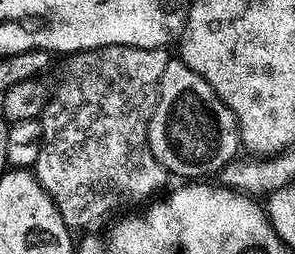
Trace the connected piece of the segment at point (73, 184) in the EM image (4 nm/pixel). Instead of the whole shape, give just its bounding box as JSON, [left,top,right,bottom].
[32,44,172,230]

